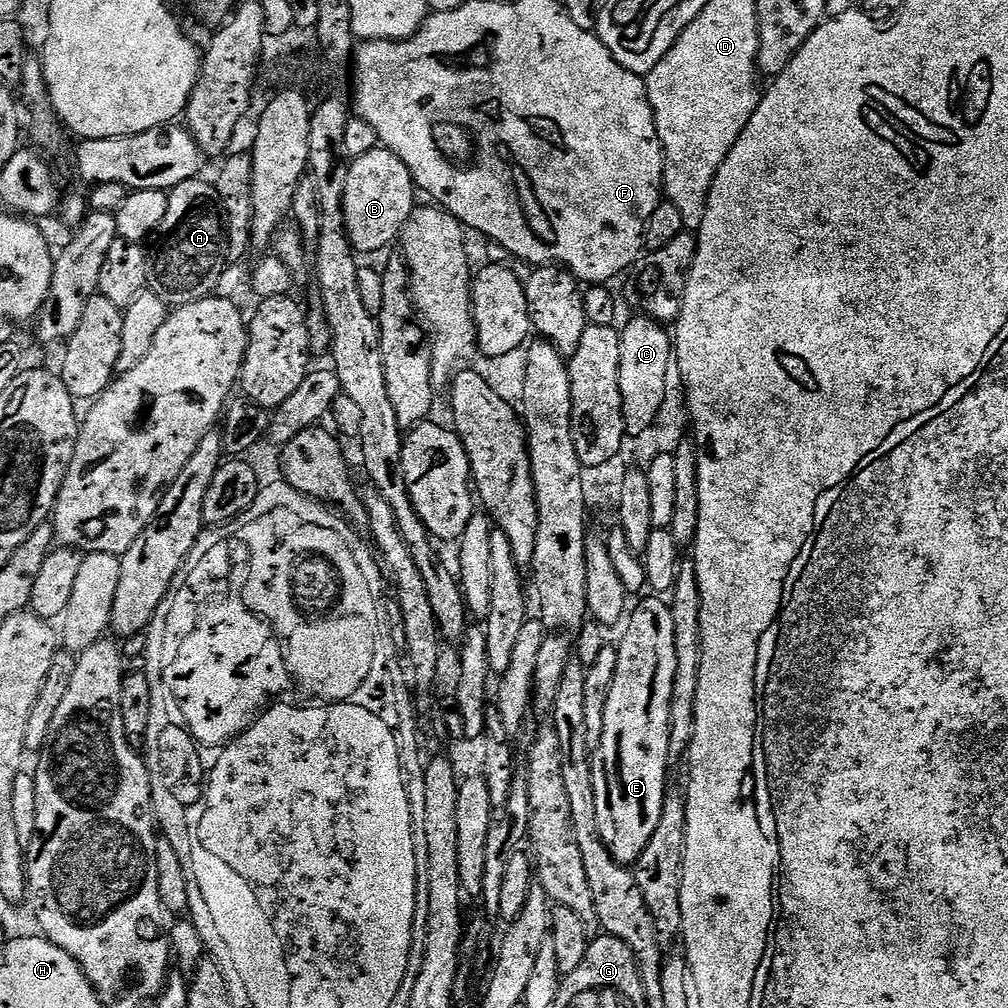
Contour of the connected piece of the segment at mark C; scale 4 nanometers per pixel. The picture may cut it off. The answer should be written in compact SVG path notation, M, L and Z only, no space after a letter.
M643 314L633 315L633 320L629 322L620 332L620 345L622 346L622 362L620 363L620 385L622 386L622 414L624 415L624 431L629 437L635 438L642 434L650 426L658 415L658 410L662 410L663 398L666 395L666 370L669 369L670 358L674 354L674 340L670 335L669 329L658 320L652 320L649 316Z

